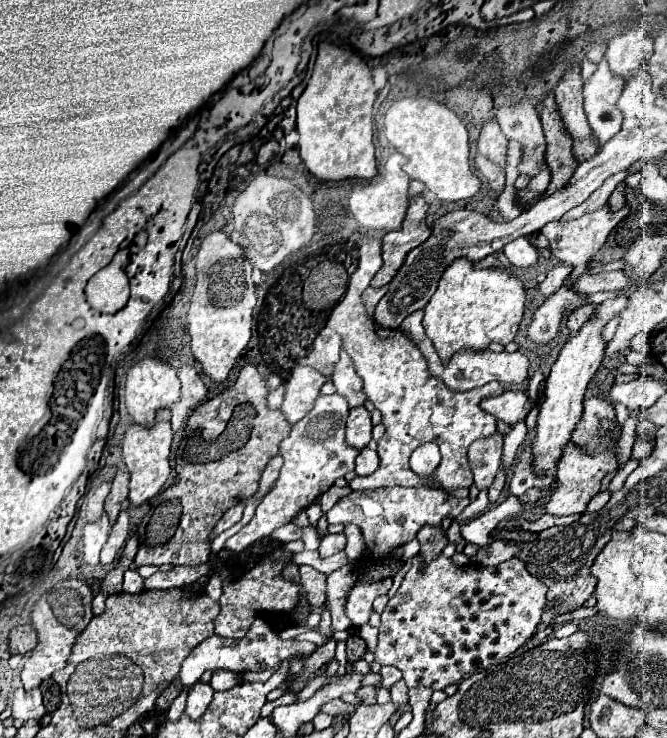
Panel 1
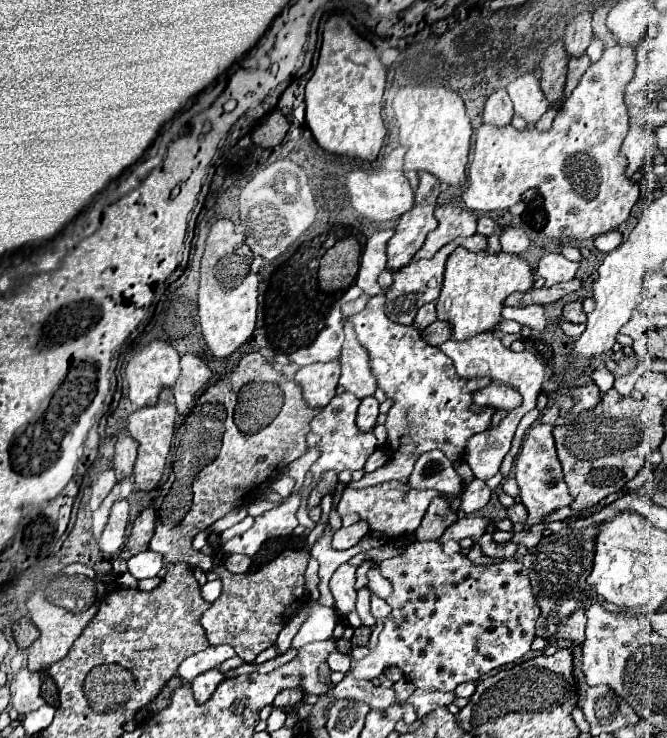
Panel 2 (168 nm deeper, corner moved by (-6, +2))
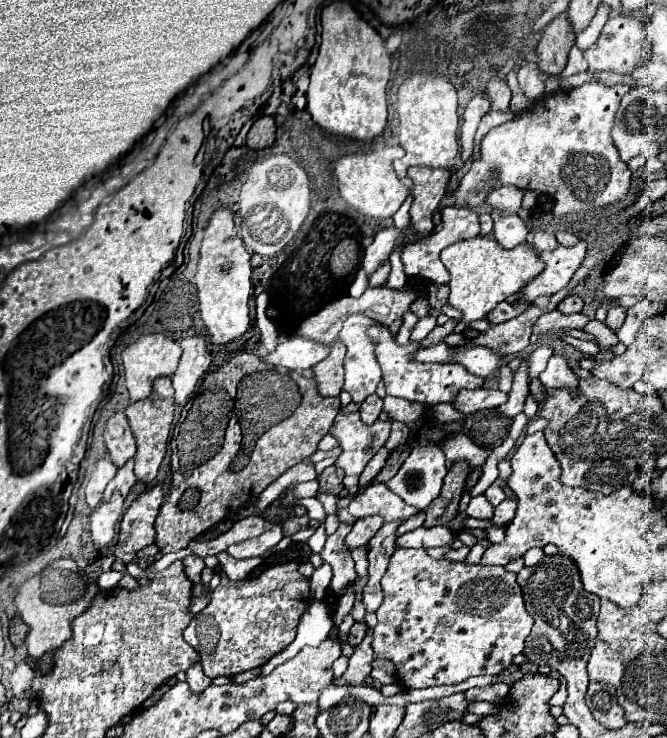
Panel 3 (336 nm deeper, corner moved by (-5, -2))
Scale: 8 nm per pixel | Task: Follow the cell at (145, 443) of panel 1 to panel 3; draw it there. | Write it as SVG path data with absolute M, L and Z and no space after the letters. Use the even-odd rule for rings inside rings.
M157 378L153 382L153 394L145 400L133 402L127 406L125 414L129 418L131 430L137 438L137 454L135 454L135 476L149 484L155 480L157 470L163 462L165 450L167 450L167 440L169 440L169 430L171 430L171 422L174 419L175 404L174 390L171 386L171 378Z

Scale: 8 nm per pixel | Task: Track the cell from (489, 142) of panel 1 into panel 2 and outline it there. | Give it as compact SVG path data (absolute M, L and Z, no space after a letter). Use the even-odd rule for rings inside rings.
M498 90L488 98L482 116L484 116L486 124L492 124L496 128L506 128L512 122L514 112L512 112L512 102L510 102L506 90Z

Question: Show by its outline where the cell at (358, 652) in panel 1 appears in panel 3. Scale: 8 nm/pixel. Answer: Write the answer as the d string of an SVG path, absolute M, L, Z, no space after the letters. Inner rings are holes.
M355 622L355 624L351 626L351 630L349 630L349 638L347 638L349 644L351 644L351 646L357 646L357 644L363 640L365 630L367 630L365 622Z

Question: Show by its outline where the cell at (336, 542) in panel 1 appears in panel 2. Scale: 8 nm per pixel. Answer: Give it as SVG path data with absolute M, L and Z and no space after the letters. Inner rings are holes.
M358 522L354 526L348 526L348 528L340 528L334 532L334 540L332 540L332 548L336 550L346 550L354 544L358 544L366 534L368 534L368 524L366 522Z

